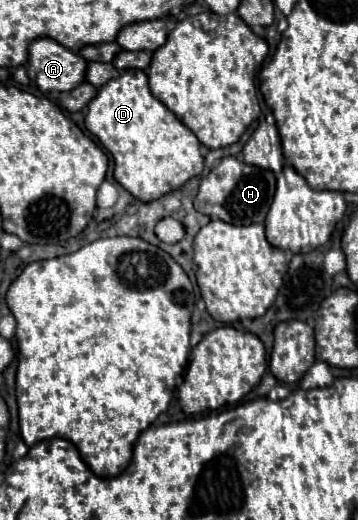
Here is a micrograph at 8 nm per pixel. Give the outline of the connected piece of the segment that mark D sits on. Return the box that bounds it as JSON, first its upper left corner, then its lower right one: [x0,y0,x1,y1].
[85,70,203,202]

